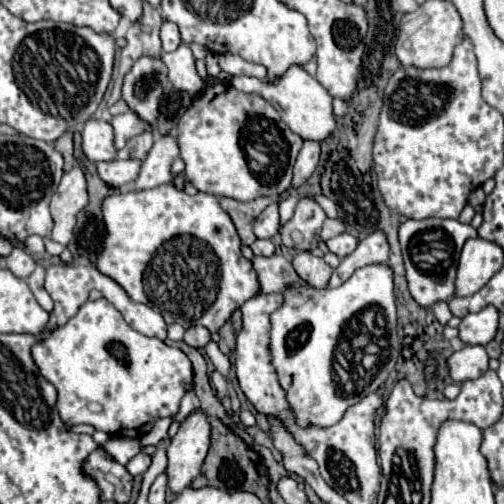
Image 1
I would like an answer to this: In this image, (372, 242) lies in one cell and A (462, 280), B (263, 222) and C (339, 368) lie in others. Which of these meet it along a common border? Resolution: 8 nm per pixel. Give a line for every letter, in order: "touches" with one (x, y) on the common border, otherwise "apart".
A: apart
B: apart
C: touches (355, 271)

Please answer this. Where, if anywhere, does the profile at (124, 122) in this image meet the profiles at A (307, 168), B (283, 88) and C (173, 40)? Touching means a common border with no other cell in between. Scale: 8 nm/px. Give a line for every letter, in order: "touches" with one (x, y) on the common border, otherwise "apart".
A: apart
B: apart
C: apart

